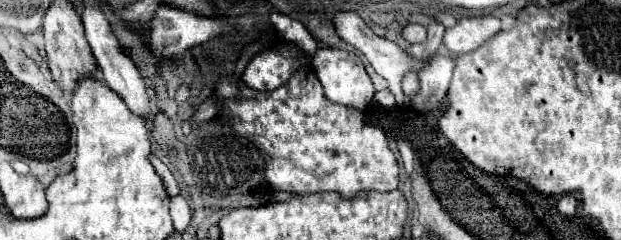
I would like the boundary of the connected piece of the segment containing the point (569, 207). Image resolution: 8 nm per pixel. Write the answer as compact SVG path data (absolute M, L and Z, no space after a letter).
M564 195L560 201L558 201L558 211L562 215L574 215L576 213L576 197L574 195Z

